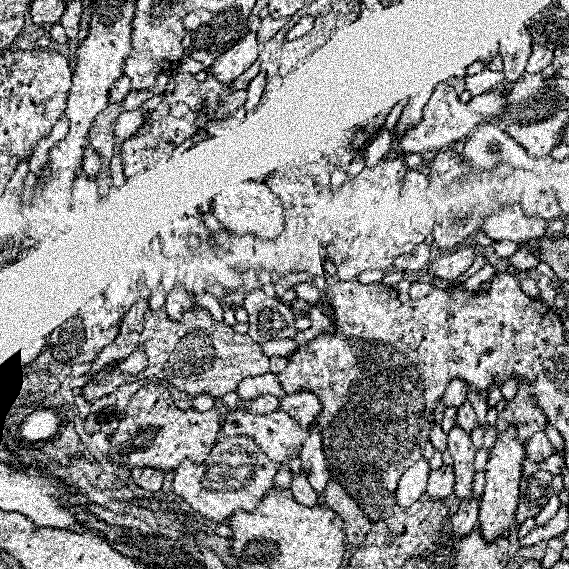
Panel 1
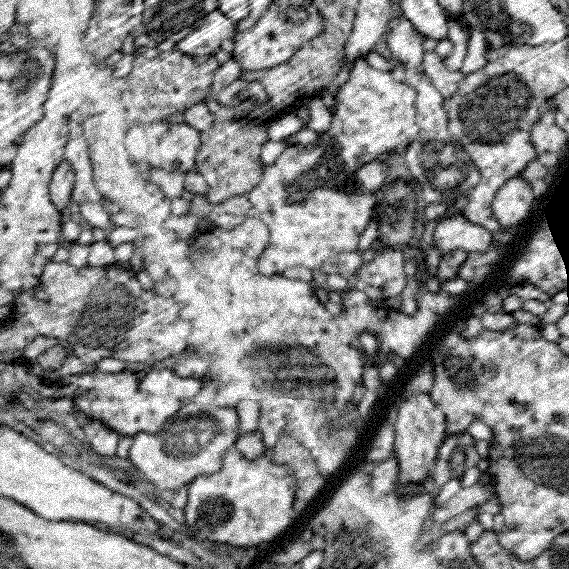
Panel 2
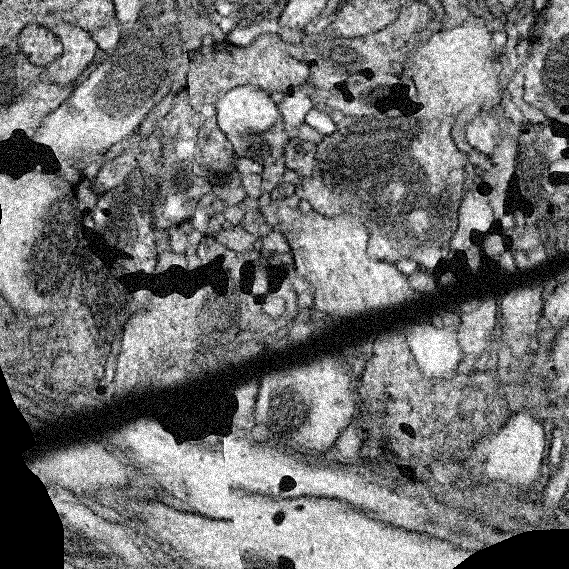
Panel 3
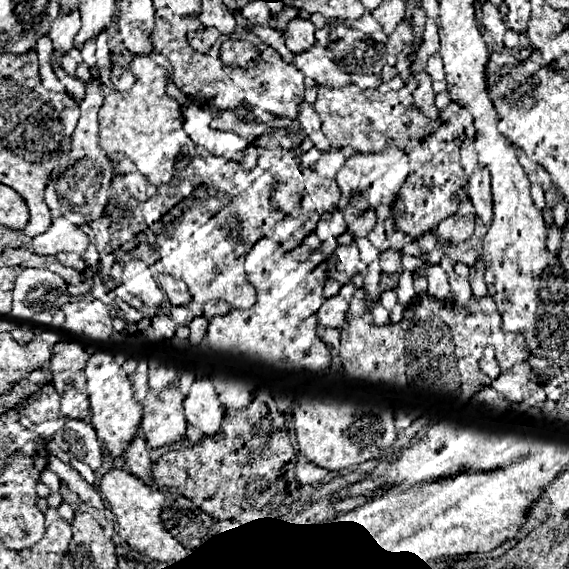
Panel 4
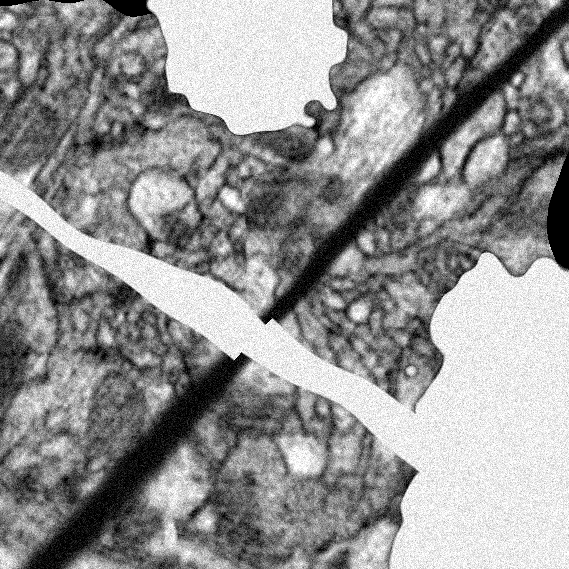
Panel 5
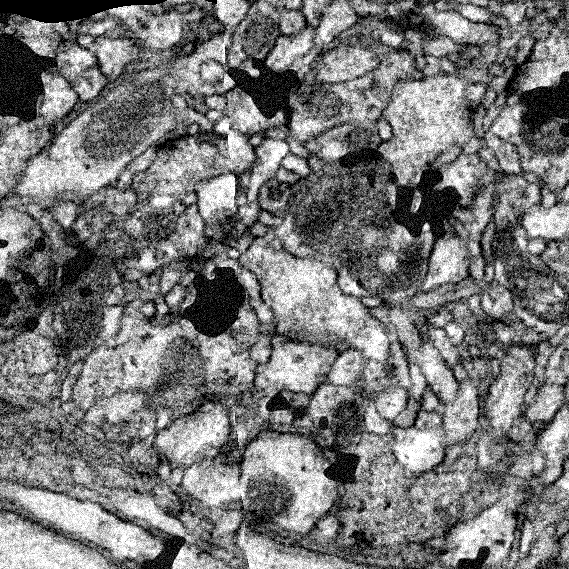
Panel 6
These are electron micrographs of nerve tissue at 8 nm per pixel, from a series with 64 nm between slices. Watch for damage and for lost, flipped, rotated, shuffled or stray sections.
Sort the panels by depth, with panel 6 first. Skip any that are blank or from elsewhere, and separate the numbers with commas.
6, 3, 5, 4, 2, 1

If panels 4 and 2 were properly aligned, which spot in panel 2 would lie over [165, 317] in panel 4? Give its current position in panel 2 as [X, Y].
[356, 291]

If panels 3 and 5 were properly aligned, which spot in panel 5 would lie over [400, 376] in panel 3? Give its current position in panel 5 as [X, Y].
[266, 467]

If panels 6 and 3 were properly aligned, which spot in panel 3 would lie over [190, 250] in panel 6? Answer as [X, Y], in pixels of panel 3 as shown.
[212, 165]

